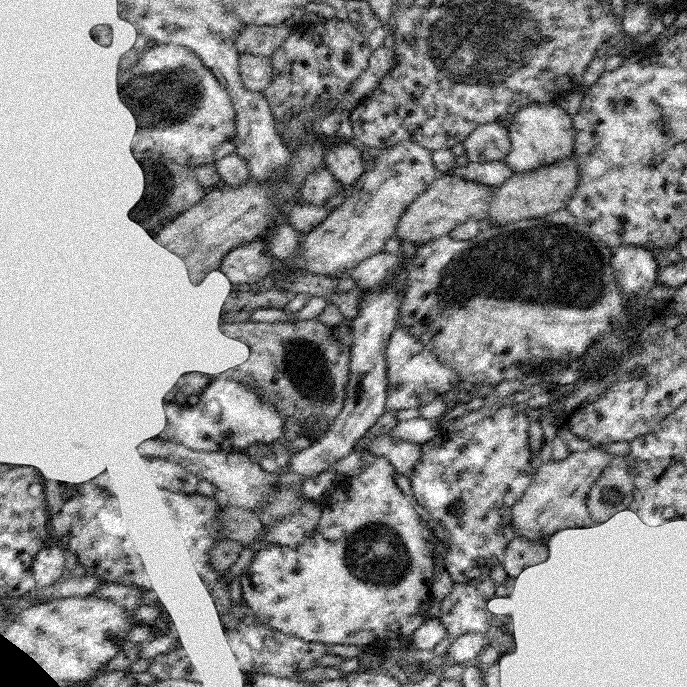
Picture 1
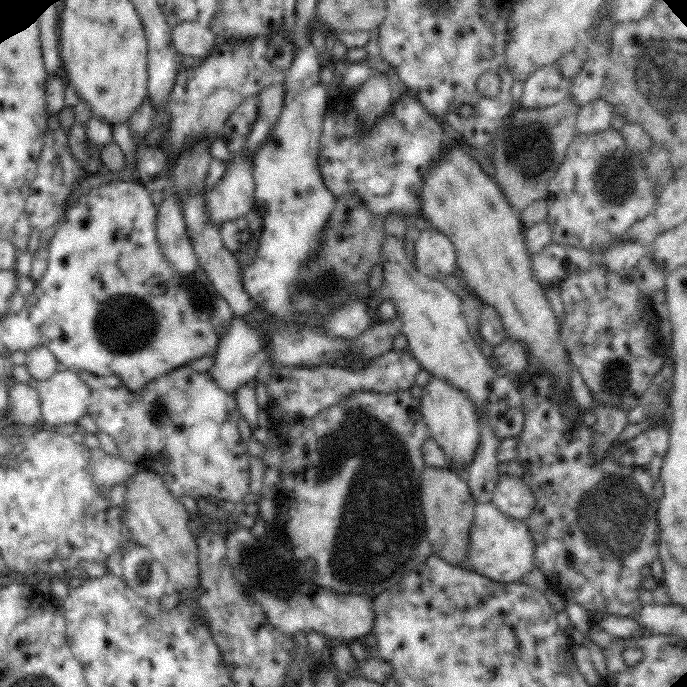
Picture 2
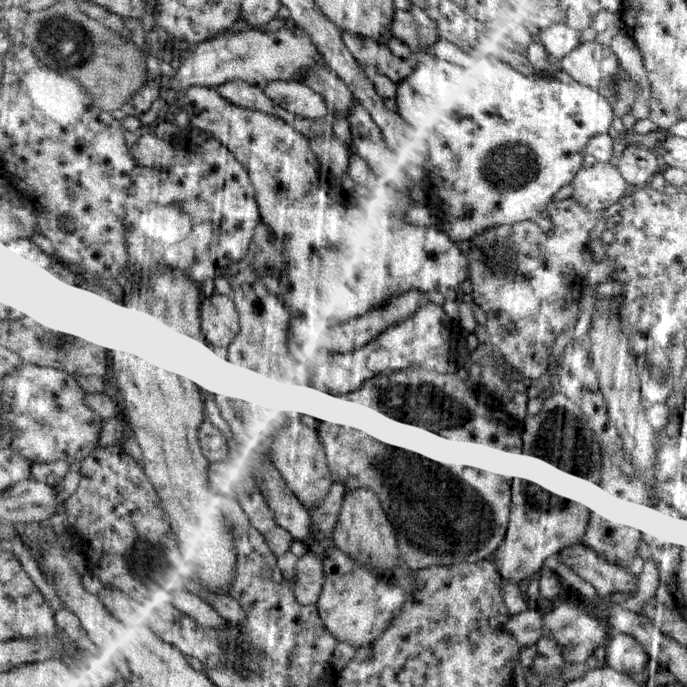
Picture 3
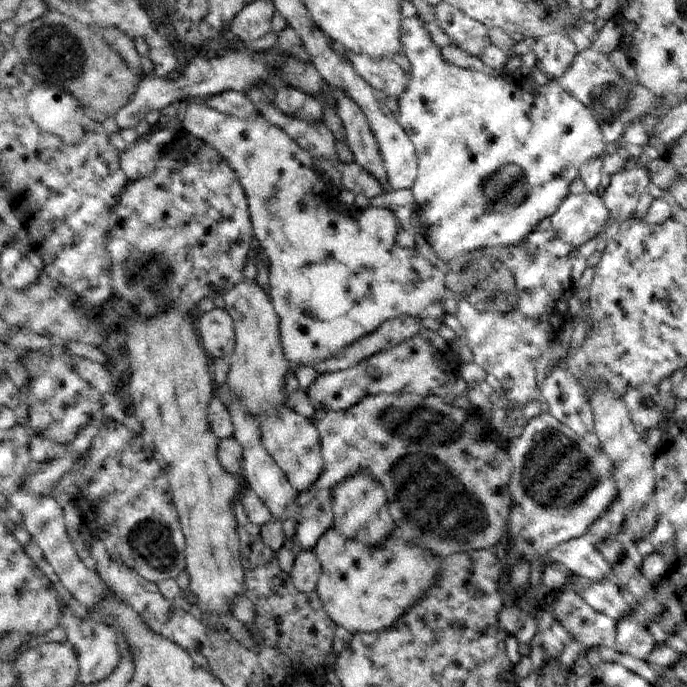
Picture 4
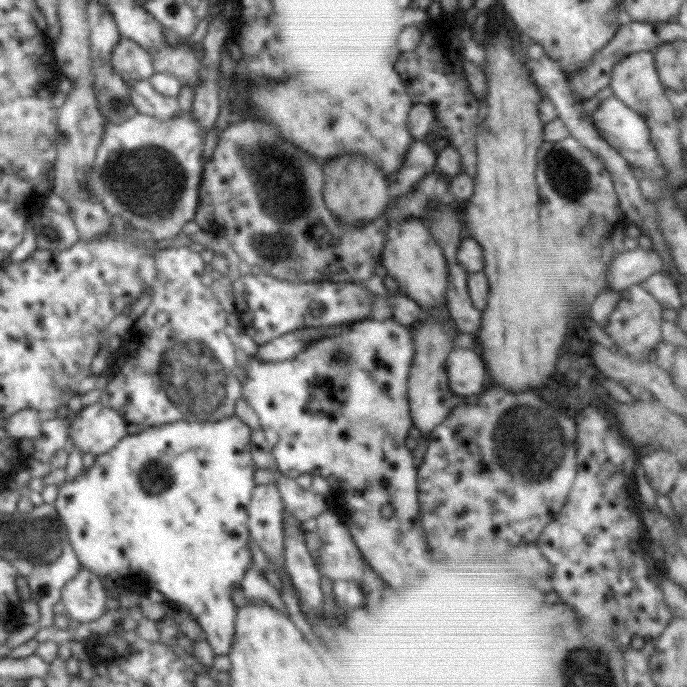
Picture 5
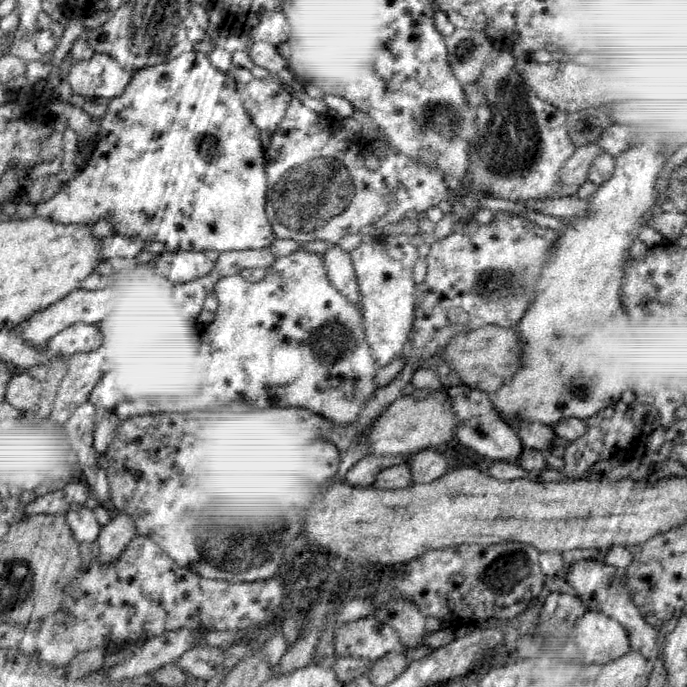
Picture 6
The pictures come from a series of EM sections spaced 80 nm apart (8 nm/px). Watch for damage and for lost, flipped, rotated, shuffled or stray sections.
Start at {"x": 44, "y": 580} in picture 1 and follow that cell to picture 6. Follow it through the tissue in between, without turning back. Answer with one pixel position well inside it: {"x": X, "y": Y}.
{"x": 23, "y": 390}

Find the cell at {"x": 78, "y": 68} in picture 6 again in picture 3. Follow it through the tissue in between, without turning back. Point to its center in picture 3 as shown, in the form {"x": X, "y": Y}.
{"x": 560, "y": 40}

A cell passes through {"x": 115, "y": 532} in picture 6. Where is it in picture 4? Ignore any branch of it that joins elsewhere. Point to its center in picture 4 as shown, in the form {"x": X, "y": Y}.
{"x": 142, "y": 160}

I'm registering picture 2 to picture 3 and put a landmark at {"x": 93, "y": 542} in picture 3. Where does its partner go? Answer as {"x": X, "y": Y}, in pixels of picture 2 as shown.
{"x": 643, "y": 325}

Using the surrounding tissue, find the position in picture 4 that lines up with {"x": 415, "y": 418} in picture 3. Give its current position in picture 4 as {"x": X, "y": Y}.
{"x": 406, "y": 435}

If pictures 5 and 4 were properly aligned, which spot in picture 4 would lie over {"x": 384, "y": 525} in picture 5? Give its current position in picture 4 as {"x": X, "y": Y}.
{"x": 276, "y": 170}

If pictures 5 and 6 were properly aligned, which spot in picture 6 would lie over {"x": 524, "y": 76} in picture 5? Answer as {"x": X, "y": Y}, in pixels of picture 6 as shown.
{"x": 607, "y": 530}

